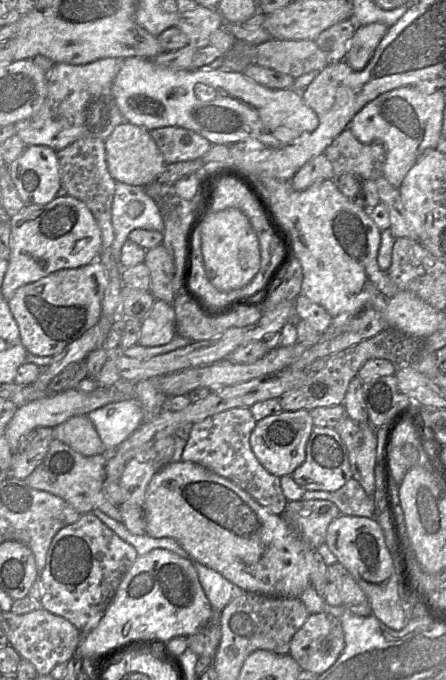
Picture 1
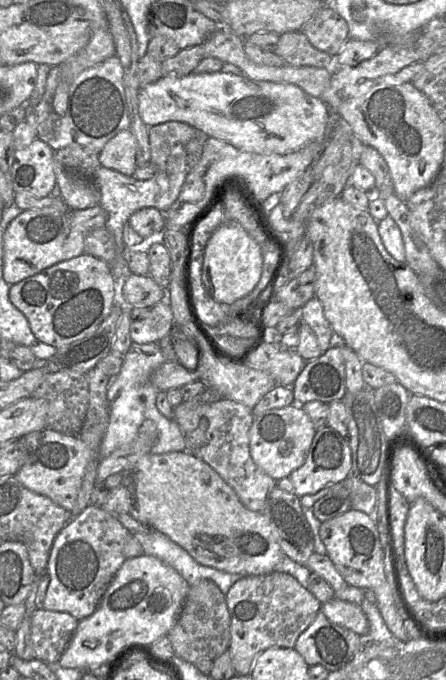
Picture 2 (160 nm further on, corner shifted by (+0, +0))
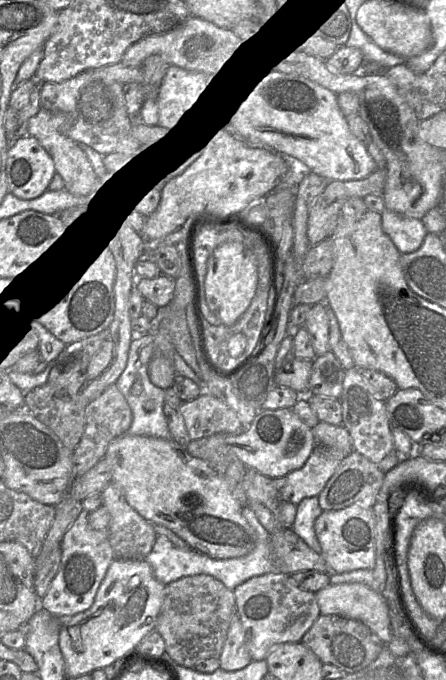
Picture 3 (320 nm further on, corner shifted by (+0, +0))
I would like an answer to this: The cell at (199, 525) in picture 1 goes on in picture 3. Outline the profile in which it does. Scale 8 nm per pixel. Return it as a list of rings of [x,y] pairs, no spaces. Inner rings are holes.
[[[125,433],[109,443],[104,459],[111,467],[111,482],[121,489],[127,503],[147,521],[173,531],[192,550],[214,559],[231,559],[243,557],[254,548],[256,533],[242,515],[242,506],[233,497],[227,482],[205,461],[192,457],[172,438]]]

